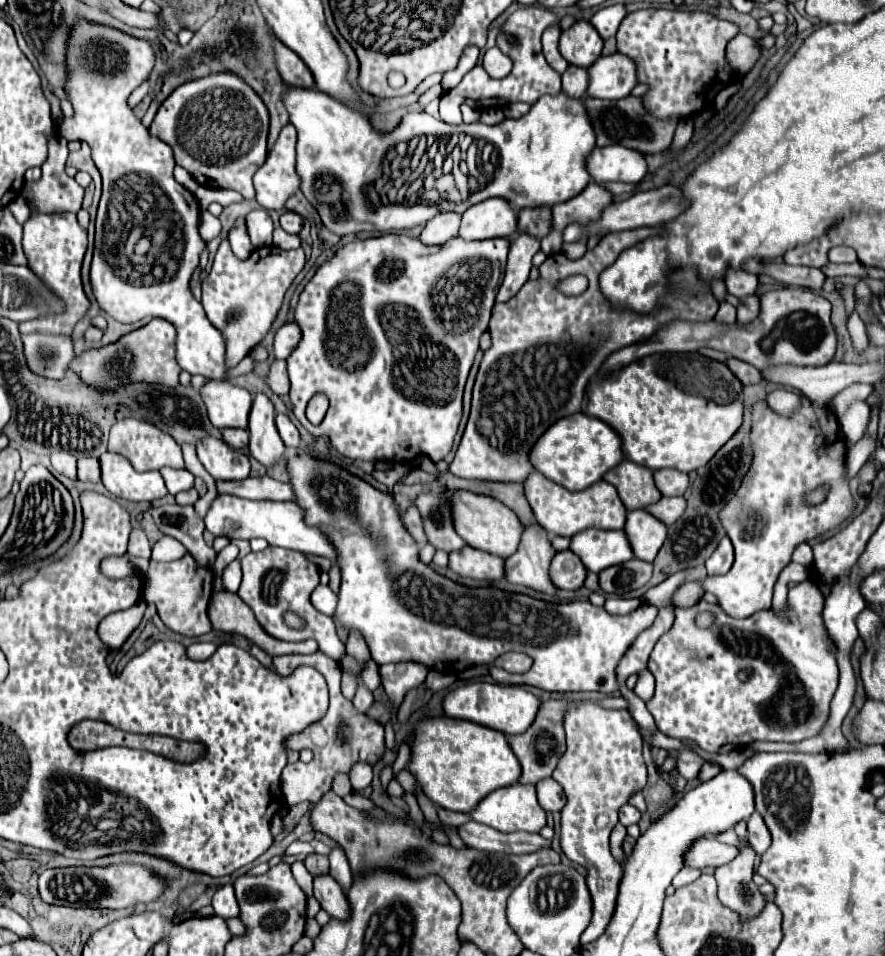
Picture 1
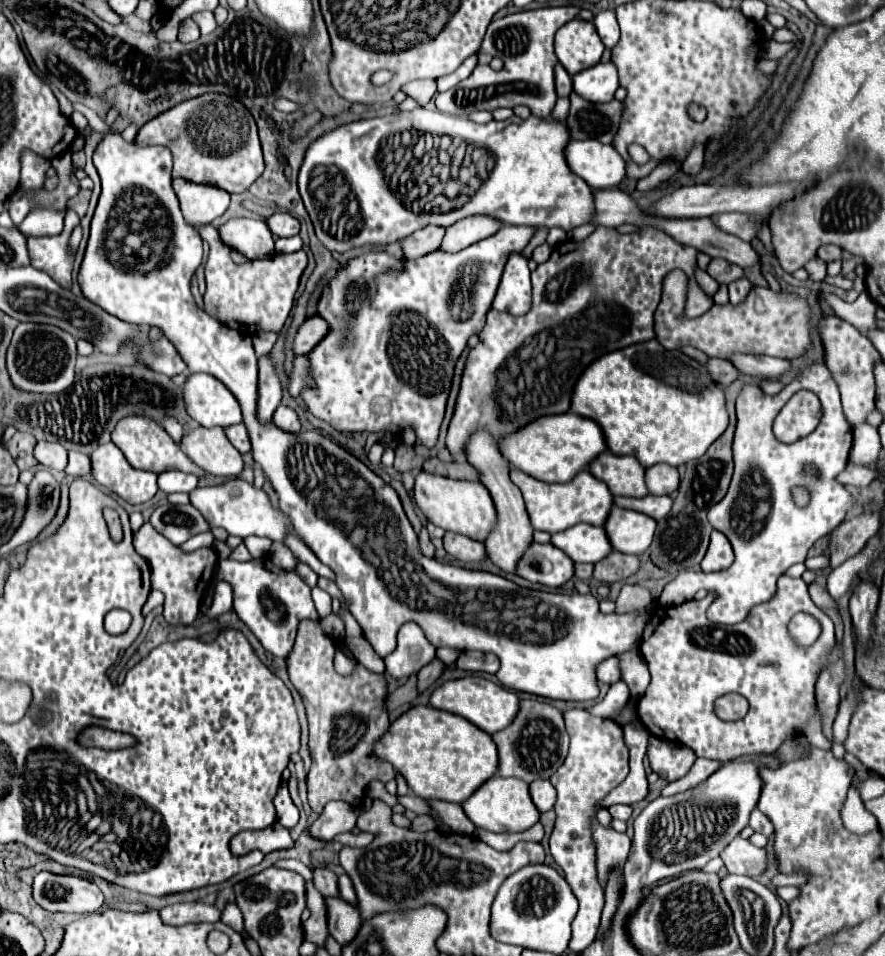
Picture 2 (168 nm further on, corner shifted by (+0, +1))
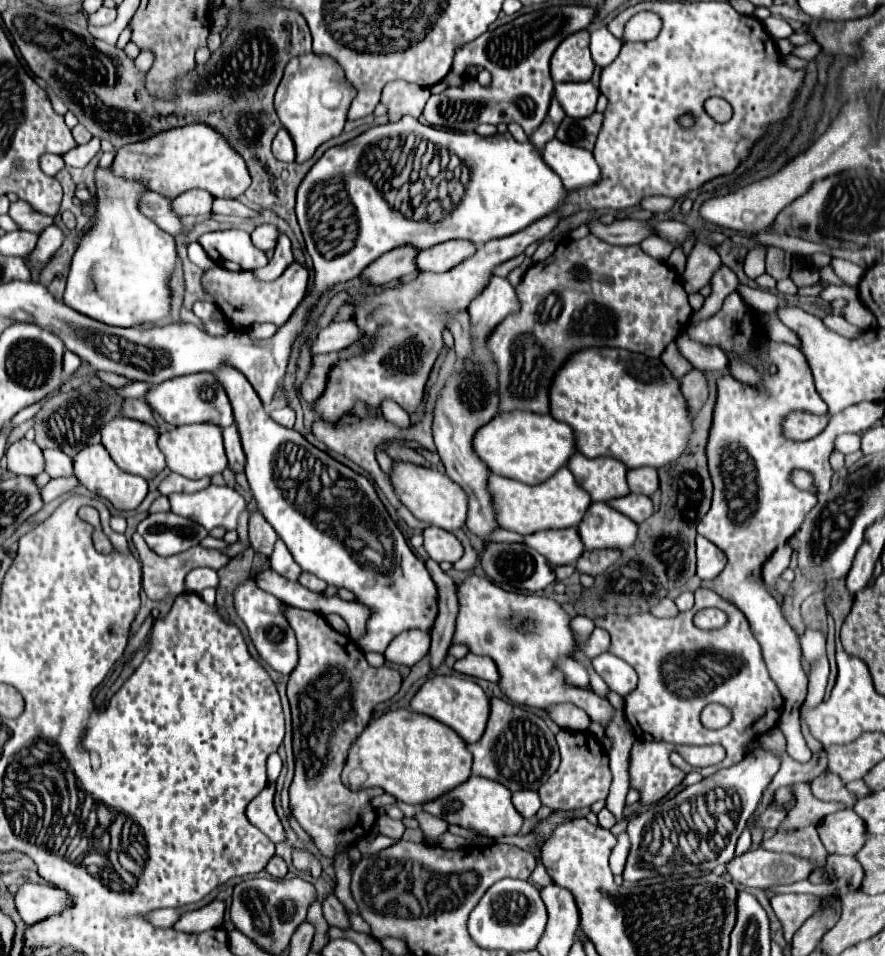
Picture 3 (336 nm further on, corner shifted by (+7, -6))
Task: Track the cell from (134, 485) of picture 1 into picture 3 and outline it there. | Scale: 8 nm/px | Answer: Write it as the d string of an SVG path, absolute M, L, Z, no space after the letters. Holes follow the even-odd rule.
M94 444L94 446L82 448L80 452L76 452L76 456L72 460L74 460L72 462L74 464L74 474L80 480L80 484L84 484L90 492L110 500L110 504L116 510L134 510L134 508L138 508L138 504L148 494L146 480L140 478L140 476L134 476L134 474L128 474L128 472L120 470L102 444Z

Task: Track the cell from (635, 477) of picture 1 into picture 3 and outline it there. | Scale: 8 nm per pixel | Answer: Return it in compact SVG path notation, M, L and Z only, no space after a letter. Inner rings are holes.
M576 452L566 466L574 474L576 484L590 494L592 502L608 502L630 492L626 482L628 468L620 460L608 456L586 458Z

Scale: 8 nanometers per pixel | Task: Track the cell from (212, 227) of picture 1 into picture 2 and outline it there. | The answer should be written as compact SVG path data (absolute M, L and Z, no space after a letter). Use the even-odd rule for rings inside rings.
M211 223L193 227L203 241L209 243L209 259L205 265L205 311L219 323L237 329L243 335L255 335L259 331L281 333L295 299L299 277L307 267L305 251L295 253L275 253L267 259L247 261L243 265L233 263L229 247L219 237L217 227Z

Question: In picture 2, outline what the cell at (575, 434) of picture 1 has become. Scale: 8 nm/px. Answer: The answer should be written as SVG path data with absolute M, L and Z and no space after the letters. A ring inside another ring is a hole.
M577 413L543 417L501 441L501 453L513 467L545 483L569 483L575 475L587 471L593 457L599 457L605 449L607 443L601 427Z

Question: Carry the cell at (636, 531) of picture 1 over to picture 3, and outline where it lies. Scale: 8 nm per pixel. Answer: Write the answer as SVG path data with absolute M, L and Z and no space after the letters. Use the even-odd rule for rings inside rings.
M592 502L576 530L580 532L586 550L596 548L624 550L634 544L638 526L632 524L632 520L628 520L626 516L620 516L620 512L610 508L606 502Z

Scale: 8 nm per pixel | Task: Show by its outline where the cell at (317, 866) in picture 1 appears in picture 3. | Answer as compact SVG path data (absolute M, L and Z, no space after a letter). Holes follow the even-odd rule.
M332 894L324 900L322 904L324 908L324 918L328 922L328 926L334 926L334 928L340 928L340 930L346 930L350 928L350 920L348 920L348 914L344 910L344 906L338 902L338 898Z

